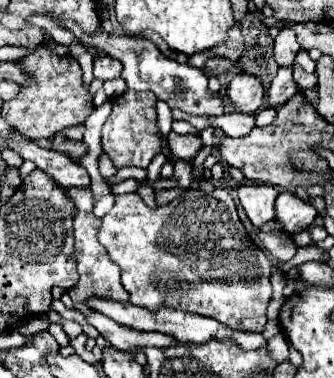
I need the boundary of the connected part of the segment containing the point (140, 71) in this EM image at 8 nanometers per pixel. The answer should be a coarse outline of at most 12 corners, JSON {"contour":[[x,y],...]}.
{"contour":[[66,23],[90,49],[122,63],[128,89],[172,109],[222,115],[208,77],[164,57],[142,37],[94,35]]}

